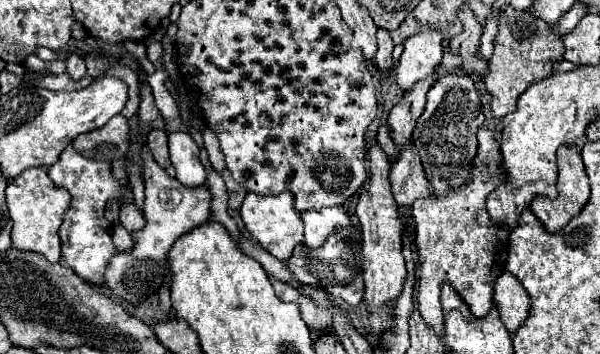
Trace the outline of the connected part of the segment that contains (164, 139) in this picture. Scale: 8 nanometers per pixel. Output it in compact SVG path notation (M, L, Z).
M152 130L146 138L146 146L150 148L154 160L166 170L170 166L170 160L168 160L168 136L166 132L162 130Z

